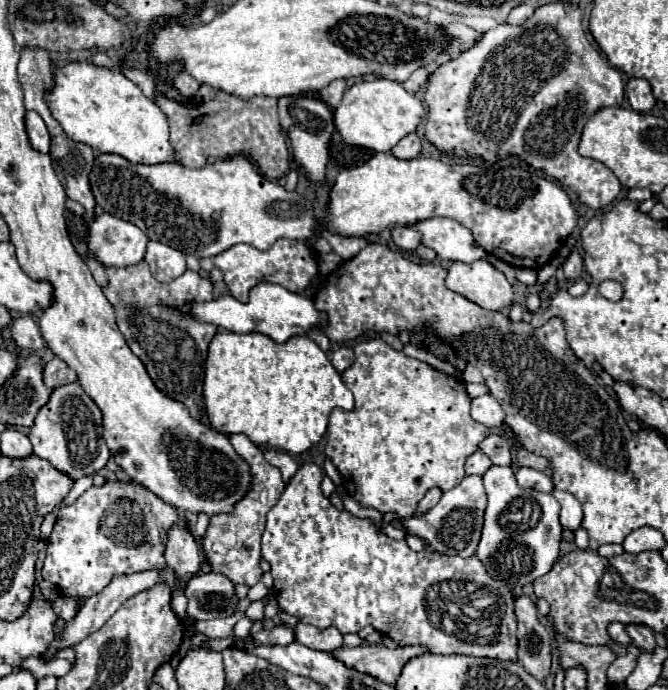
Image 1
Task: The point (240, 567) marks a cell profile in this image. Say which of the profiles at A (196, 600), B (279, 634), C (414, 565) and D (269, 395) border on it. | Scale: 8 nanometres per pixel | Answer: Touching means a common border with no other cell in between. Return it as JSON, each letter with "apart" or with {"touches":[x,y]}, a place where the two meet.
{"A":{"touches":[224,575]},"B":"apart","C":{"touches":[266,519]},"D":{"touches":[247,437]}}

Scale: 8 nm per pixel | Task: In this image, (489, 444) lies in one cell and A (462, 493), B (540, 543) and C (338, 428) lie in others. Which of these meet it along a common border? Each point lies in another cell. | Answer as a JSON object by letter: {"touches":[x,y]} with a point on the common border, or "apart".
{"A":"apart","B":{"touches":[501,464]},"C":{"touches":[481,441]}}

